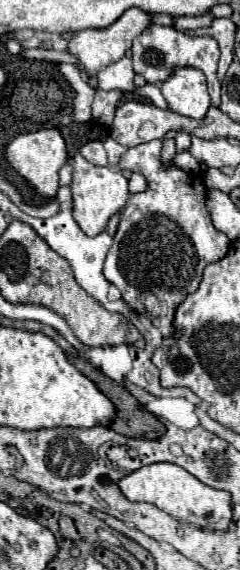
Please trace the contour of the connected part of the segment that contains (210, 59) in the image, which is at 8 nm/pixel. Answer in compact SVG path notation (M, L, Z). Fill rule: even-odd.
M149 25L139 37L135 37L133 47L133 69L135 73L143 75L147 83L161 85L165 77L169 77L171 67L175 65L185 65L185 67L197 67L205 73L209 93L211 93L211 105L219 107L221 105L221 93L219 93L219 79L217 79L217 61L219 61L219 49L217 41L211 37L189 37L173 27L161 27L161 25Z

